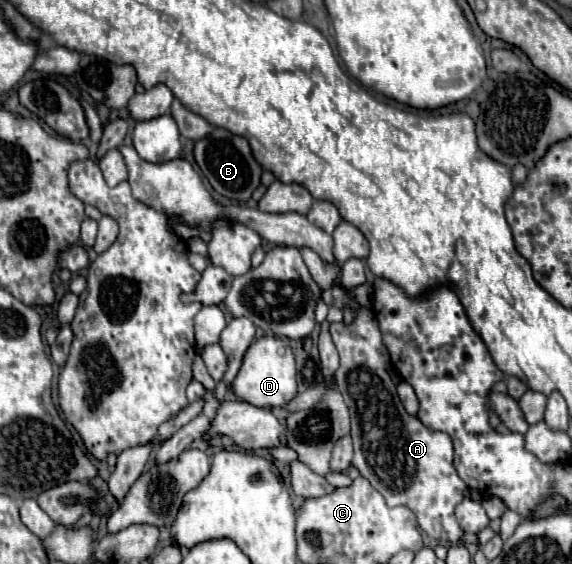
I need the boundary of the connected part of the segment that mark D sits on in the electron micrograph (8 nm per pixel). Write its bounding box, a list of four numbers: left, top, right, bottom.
[232,335,298,409]

